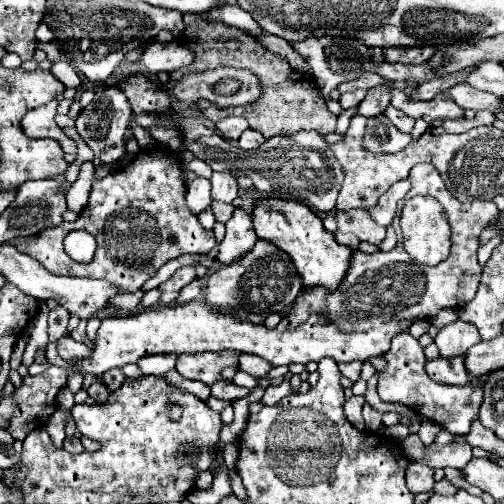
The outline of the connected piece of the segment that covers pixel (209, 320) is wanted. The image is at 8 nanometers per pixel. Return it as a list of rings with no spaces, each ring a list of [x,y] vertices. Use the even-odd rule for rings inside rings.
[[[420,164],[414,166],[410,170],[408,176],[412,188],[410,192],[404,196],[404,200],[398,204],[398,208],[402,208],[402,204],[416,196],[416,194],[430,194],[434,196],[446,210],[446,214],[450,216],[450,224],[452,224],[452,252],[450,256],[438,264],[438,266],[424,266],[414,262],[408,252],[402,246],[402,240],[398,240],[396,248],[390,252],[376,252],[376,254],[366,254],[360,250],[352,252],[352,262],[348,268],[348,274],[344,276],[344,282],[332,290],[332,294],[328,294],[328,290],[302,290],[300,298],[296,298],[296,302],[292,304],[292,310],[288,314],[282,316],[280,324],[276,328],[266,328],[264,324],[252,324],[252,322],[240,322],[238,318],[234,318],[234,314],[224,314],[220,310],[216,310],[216,306],[208,306],[208,302],[204,300],[192,300],[188,304],[176,304],[176,306],[162,306],[160,310],[140,310],[138,314],[130,314],[130,316],[110,316],[104,318],[100,328],[98,328],[98,336],[94,340],[94,348],[92,348],[92,356],[86,358],[80,364],[70,364],[70,368],[58,368],[58,366],[50,366],[46,372],[38,374],[38,376],[24,376],[22,378],[22,386],[14,390],[14,402],[16,402],[16,410],[14,414],[8,418],[8,426],[6,430],[14,436],[14,440],[24,440],[32,430],[42,428],[48,418],[56,412],[56,394],[66,386],[68,382],[68,374],[70,370],[78,372],[78,374],[94,374],[94,376],[102,376],[104,372],[112,370],[112,368],[122,368],[124,364],[130,362],[138,362],[144,356],[150,354],[194,354],[194,352],[218,352],[218,350],[234,350],[234,352],[246,352],[246,354],[256,354],[262,356],[264,360],[268,360],[272,366],[286,366],[292,362],[300,362],[300,364],[308,364],[308,362],[320,362],[322,358],[332,358],[334,362],[352,362],[352,360],[360,360],[364,362],[370,356],[384,356],[390,350],[390,342],[396,334],[406,332],[412,322],[416,322],[418,318],[428,320],[432,316],[436,316],[440,310],[444,308],[464,308],[478,290],[478,276],[480,276],[480,264],[476,260],[476,252],[480,248],[480,234],[482,230],[486,230],[492,222],[498,220],[500,210],[496,208],[496,204],[492,200],[474,200],[474,202],[458,202],[444,186],[440,174],[436,172],[434,166],[428,164]]]

